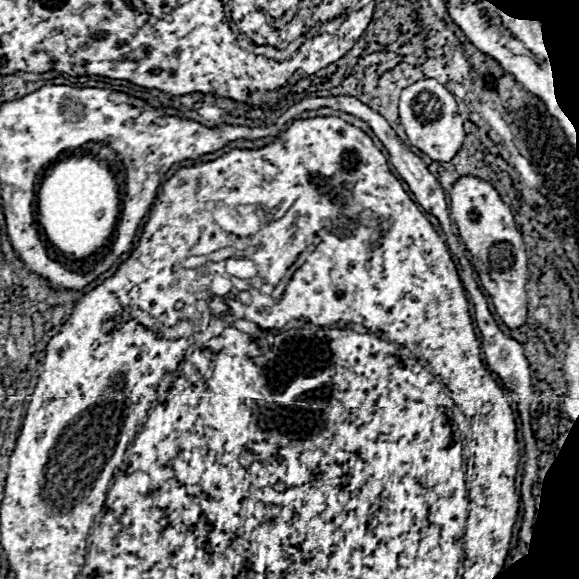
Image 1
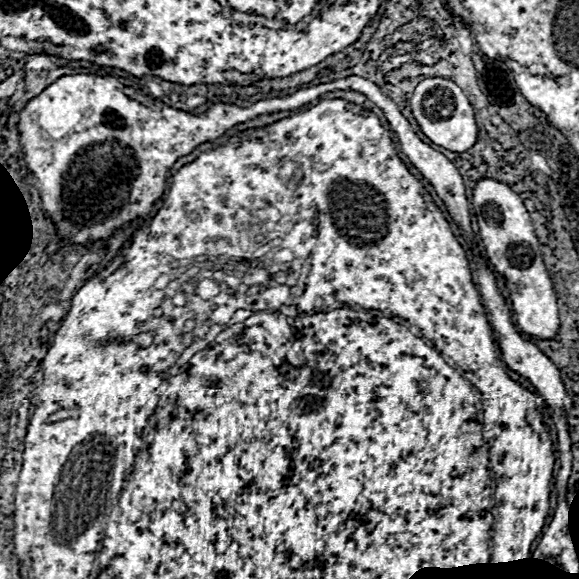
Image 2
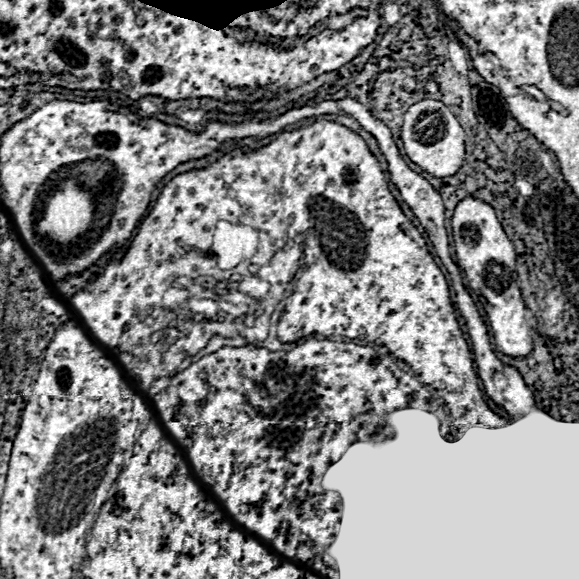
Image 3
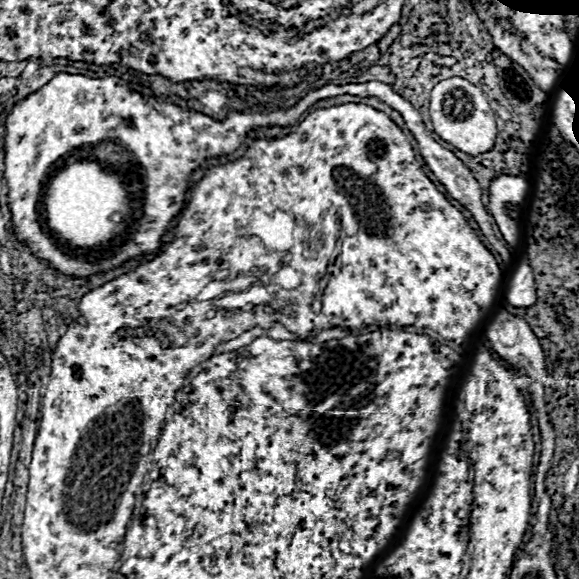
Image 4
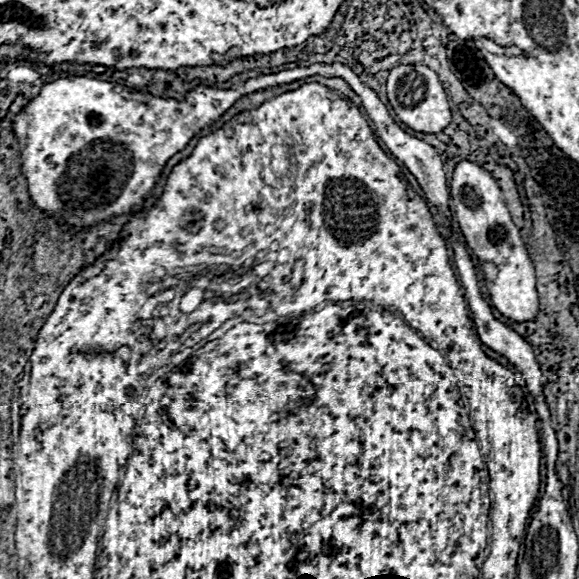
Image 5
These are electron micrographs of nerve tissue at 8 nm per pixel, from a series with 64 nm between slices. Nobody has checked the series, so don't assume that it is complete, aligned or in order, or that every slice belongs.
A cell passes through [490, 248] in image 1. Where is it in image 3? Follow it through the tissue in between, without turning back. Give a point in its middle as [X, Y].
[488, 256]

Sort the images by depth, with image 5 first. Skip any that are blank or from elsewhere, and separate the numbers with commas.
5, 2, 3, 4, 1

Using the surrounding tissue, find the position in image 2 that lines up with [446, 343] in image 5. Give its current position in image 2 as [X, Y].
[464, 360]

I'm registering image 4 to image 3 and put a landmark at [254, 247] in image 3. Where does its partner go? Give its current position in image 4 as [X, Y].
[292, 230]

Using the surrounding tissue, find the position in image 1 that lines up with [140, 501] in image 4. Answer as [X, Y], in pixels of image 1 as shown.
[107, 497]

